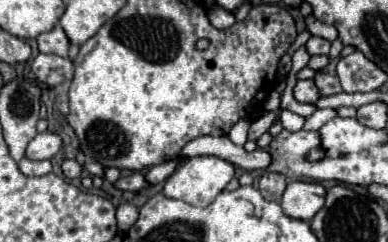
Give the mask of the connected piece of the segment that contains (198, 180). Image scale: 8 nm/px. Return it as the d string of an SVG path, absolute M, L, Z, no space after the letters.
M193 157L165 181L163 195L195 207L207 207L233 179L235 167L219 157Z

